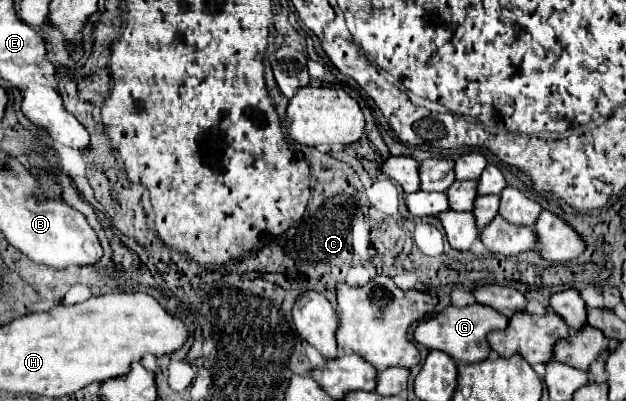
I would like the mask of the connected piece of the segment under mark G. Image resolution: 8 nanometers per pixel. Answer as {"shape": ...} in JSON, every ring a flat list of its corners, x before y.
{"shape":[[472,303,466,307,446,307,444,311,440,311,438,315,434,315,428,321,418,323,416,331,414,331,414,341,428,347,428,349,438,349,444,351,446,355,450,355,456,363,464,361,464,363,476,363,488,357,488,343,486,343,486,335,492,329,504,329,508,325,508,317,494,311,488,305,480,305,480,303]]}

